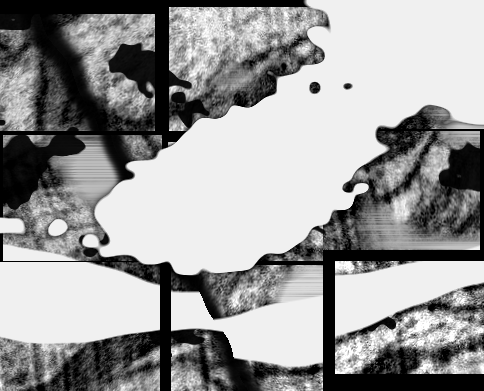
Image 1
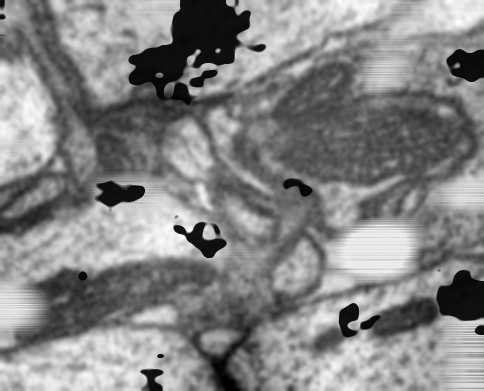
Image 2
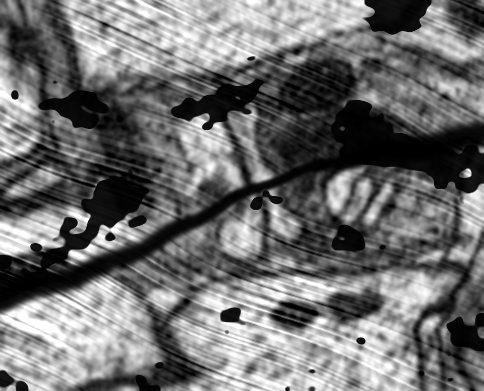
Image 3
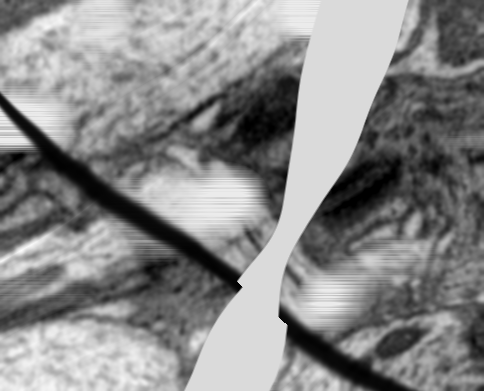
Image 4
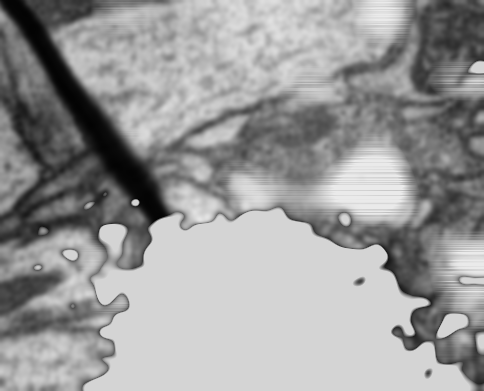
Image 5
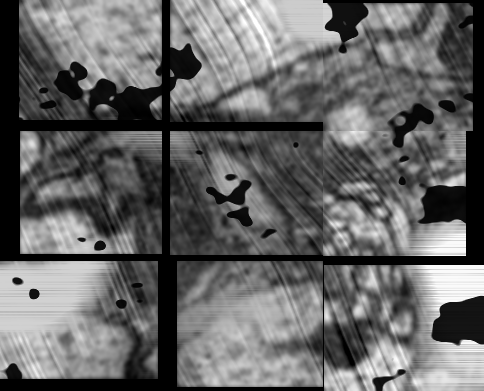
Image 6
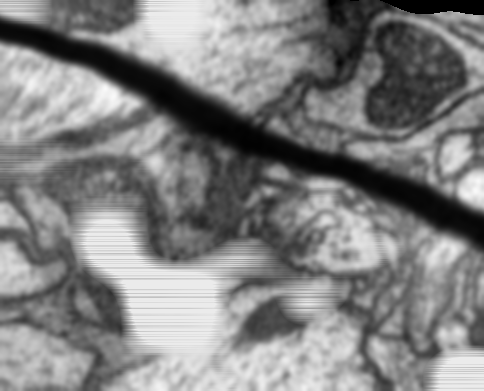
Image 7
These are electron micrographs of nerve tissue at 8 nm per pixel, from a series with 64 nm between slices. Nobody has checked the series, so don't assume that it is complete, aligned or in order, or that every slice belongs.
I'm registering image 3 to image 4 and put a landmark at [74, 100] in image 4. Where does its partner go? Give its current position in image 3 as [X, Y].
[144, 40]

